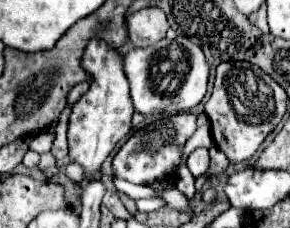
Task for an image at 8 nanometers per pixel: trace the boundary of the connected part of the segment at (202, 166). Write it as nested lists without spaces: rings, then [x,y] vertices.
[[[196,149],[188,157],[188,167],[194,173],[194,177],[200,177],[208,171],[208,149]]]

